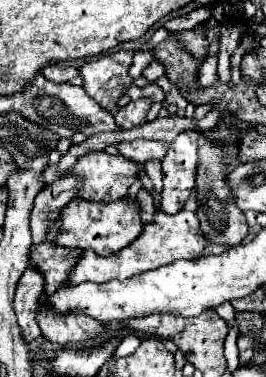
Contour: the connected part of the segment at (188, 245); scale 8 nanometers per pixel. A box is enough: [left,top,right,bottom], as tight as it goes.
[69,210,211,284]

